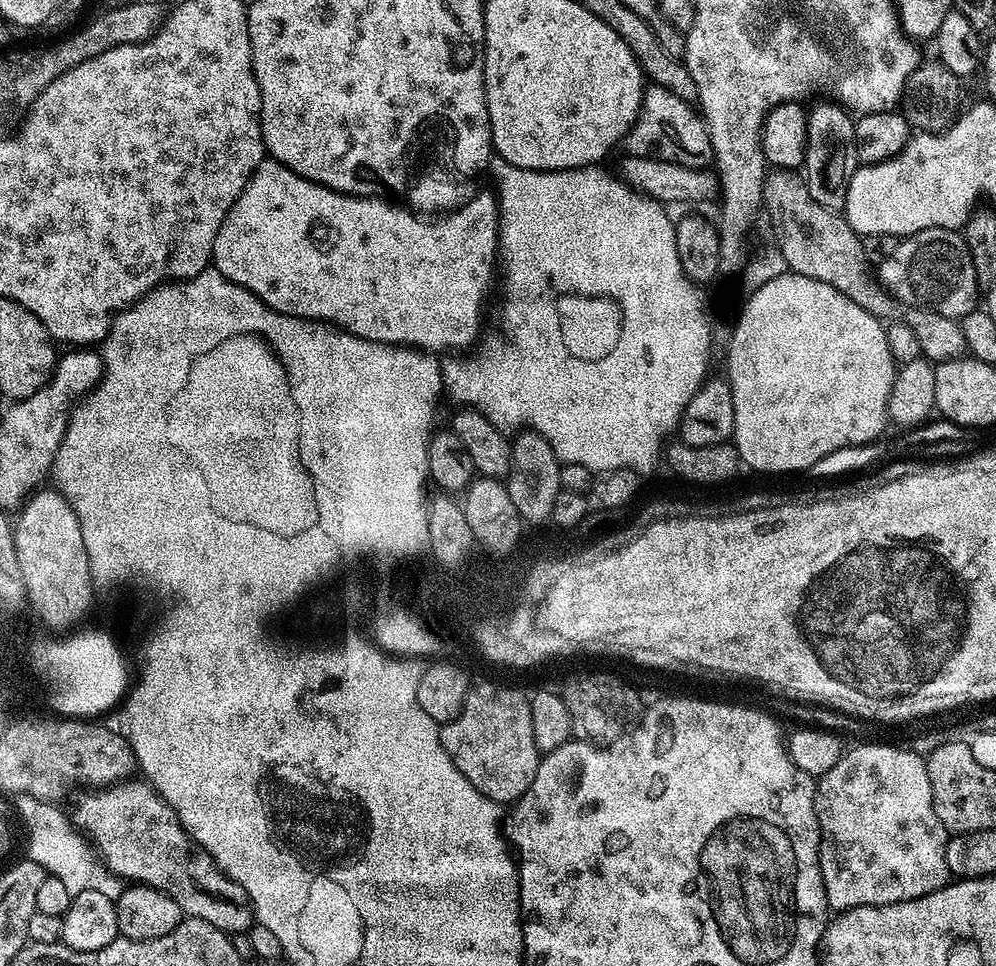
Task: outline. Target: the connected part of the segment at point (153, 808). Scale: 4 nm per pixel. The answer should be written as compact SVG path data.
M129 778L85 791L70 819L90 841L95 853L115 876L128 882L160 888L178 902L185 917L202 918L218 930L247 932L254 923L252 900L216 865L216 859L197 844L176 811L147 779Z

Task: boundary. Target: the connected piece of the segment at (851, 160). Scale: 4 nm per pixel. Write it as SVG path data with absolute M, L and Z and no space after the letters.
M836 102L820 104L808 112L808 145L804 155L803 171L814 202L827 208L843 209L850 186L850 178L856 173L856 120L853 113Z

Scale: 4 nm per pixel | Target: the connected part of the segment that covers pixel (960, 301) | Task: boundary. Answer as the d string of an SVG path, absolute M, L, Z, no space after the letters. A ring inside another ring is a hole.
M931 228L903 237L898 250L878 265L878 272L878 279L886 291L904 304L929 308L953 318L962 318L967 312L977 311L978 285L974 262L970 262L970 250L959 231Z

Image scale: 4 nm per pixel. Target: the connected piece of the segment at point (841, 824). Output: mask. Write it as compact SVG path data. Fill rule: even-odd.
M860 744L857 748L849 747L844 755L826 775L819 777L816 784L816 813L820 819L820 869L824 882L824 893L828 899L829 909L833 913L843 914L854 908L866 906L882 906L883 904L897 904L914 898L922 898L939 888L945 888L950 882L948 863L946 862L946 846L950 839L947 828L942 826L938 814L932 805L932 791L930 790L930 774L923 755L909 751L907 747L895 748L892 744Z

